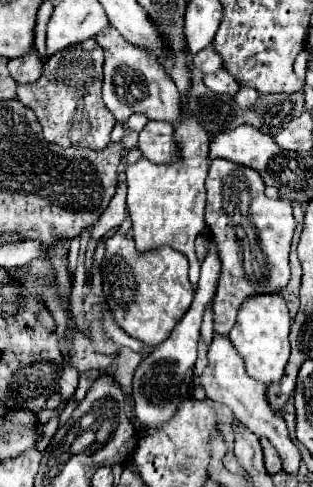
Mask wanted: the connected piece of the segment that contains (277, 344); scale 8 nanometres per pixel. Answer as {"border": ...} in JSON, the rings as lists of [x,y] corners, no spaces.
{"border":[[[262,294],[260,298],[248,298],[242,304],[238,320],[230,332],[230,342],[242,356],[246,372],[254,380],[270,386],[274,382],[280,382],[280,378],[284,376],[284,368],[290,358],[290,342],[288,342],[290,324],[292,324],[290,312],[280,294],[266,294],[266,296]]]}

